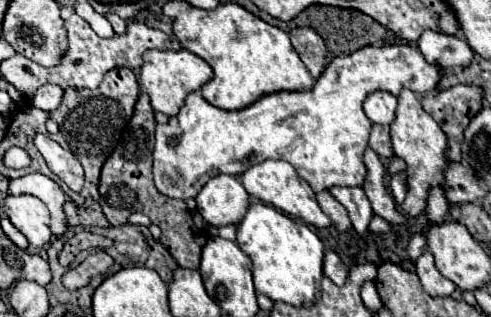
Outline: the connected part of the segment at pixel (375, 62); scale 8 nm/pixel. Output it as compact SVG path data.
M384 45L384 47L364 47L346 57L336 57L324 71L324 75L314 83L314 89L308 93L280 93L266 95L254 105L242 111L224 111L212 107L200 93L188 95L184 107L178 115L170 117L166 125L156 127L156 143L154 143L154 185L156 189L172 199L194 199L202 189L204 181L214 173L226 175L242 175L246 165L258 165L266 159L282 159L288 161L296 173L316 191L324 191L330 187L352 187L362 185L366 177L366 167L362 161L362 153L368 147L368 135L372 123L364 115L362 101L372 91L388 91L398 95L400 89L410 89L414 93L426 95L432 93L438 85L442 69L436 65L428 65L416 47L410 45Z

